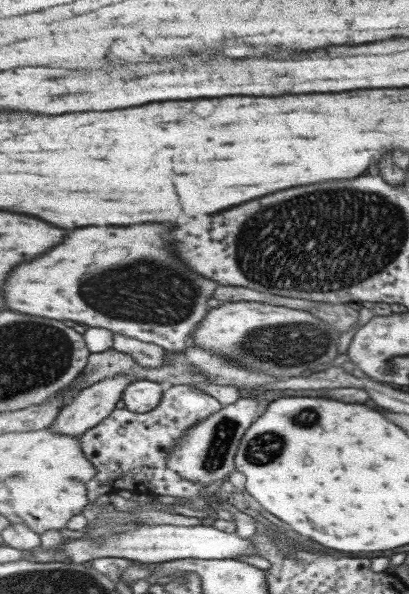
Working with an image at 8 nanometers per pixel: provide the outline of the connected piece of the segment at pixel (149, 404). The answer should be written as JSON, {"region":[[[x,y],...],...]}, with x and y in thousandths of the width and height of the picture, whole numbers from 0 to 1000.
{"region":[[[347,640],[318,646],[303,658],[298,673],[308,689],[328,695],[362,695],[391,680],[396,667],[389,646]]]}

